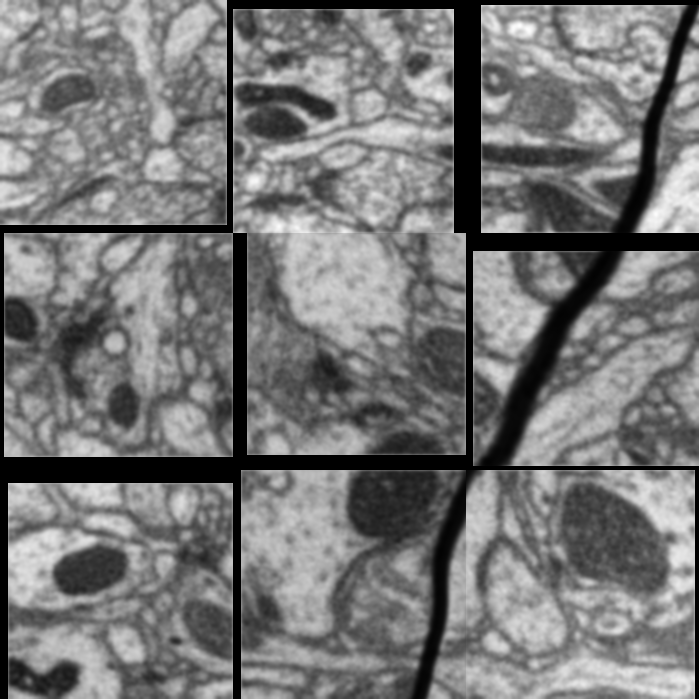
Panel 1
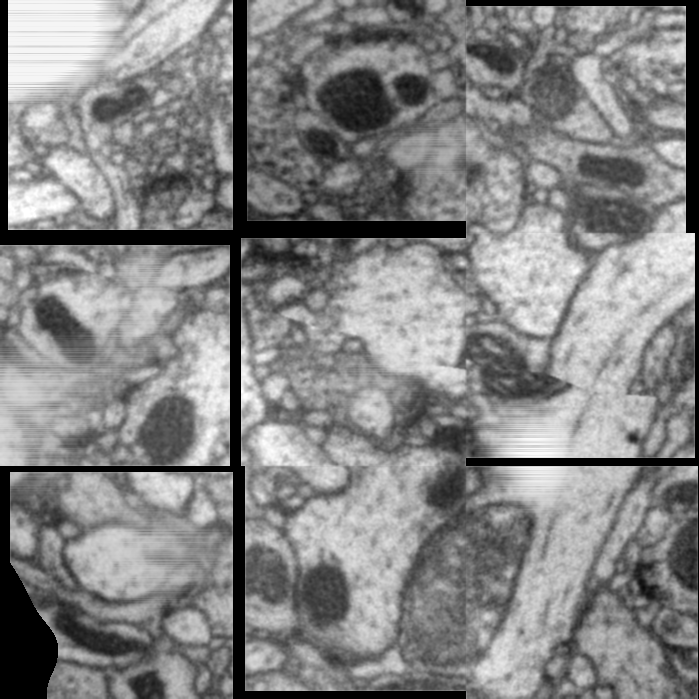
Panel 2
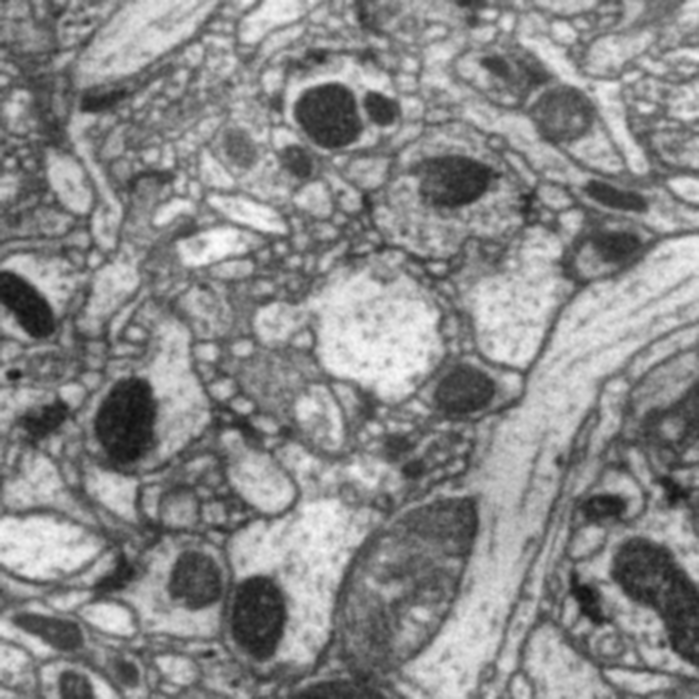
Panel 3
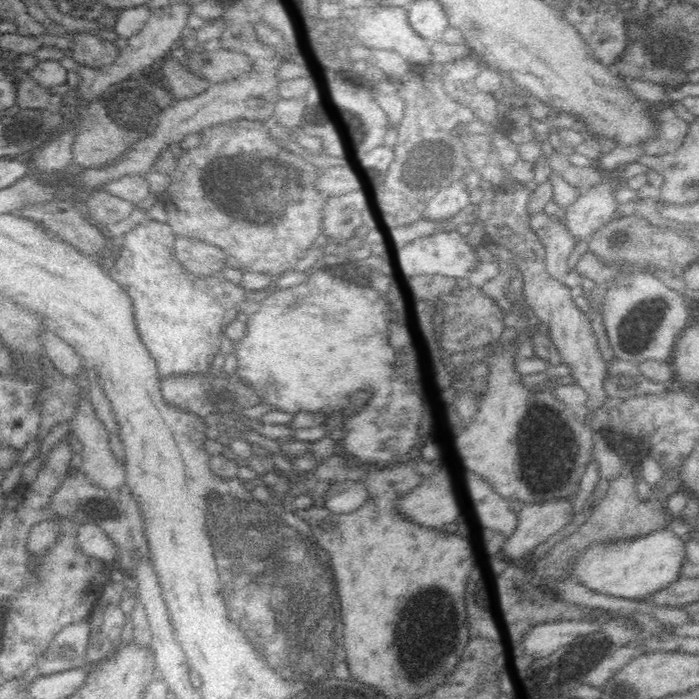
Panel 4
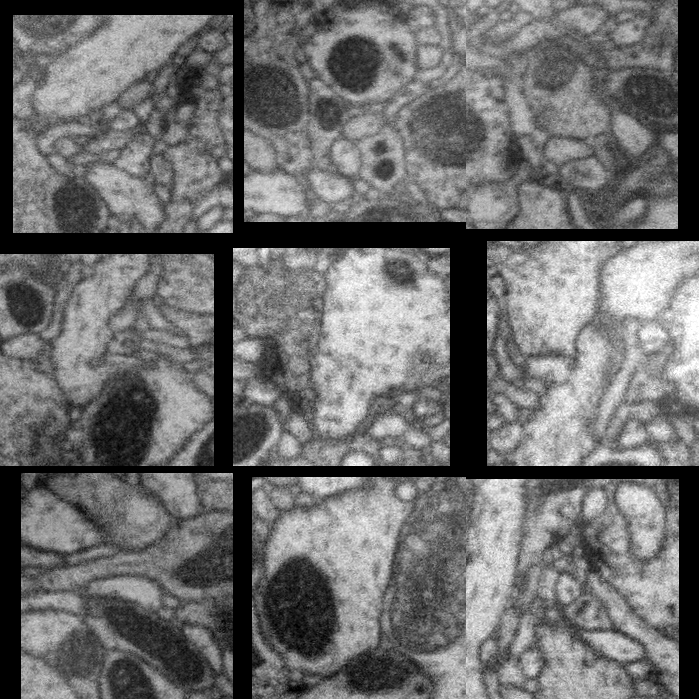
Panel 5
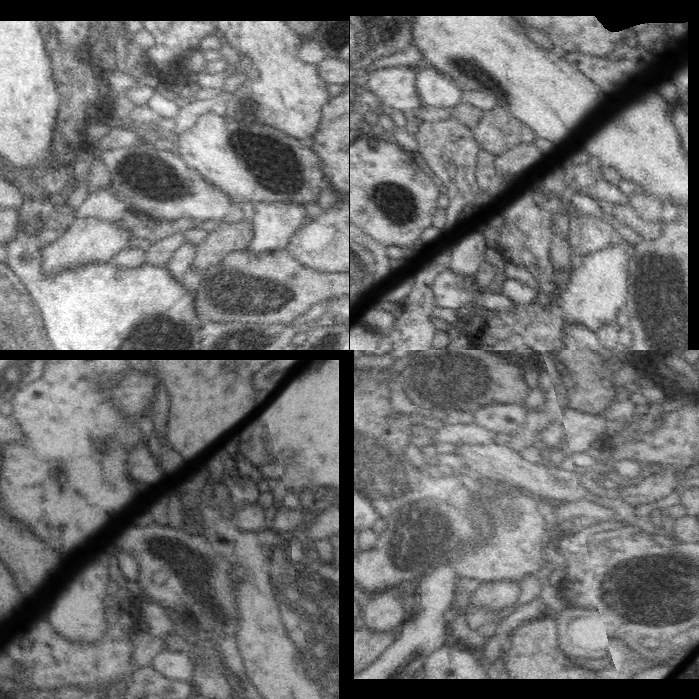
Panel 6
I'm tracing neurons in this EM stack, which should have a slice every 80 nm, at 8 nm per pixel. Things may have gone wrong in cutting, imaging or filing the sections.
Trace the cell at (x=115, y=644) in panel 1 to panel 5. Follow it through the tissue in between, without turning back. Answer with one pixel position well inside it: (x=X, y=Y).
(x=139, y=590)

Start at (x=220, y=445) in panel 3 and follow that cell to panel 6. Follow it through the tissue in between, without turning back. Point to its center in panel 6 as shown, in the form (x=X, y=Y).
(x=89, y=243)

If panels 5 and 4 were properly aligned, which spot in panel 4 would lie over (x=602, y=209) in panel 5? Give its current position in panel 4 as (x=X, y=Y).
(x=83, y=243)

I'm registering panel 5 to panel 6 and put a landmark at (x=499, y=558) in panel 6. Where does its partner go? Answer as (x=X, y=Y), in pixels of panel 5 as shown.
(x=567, y=123)

